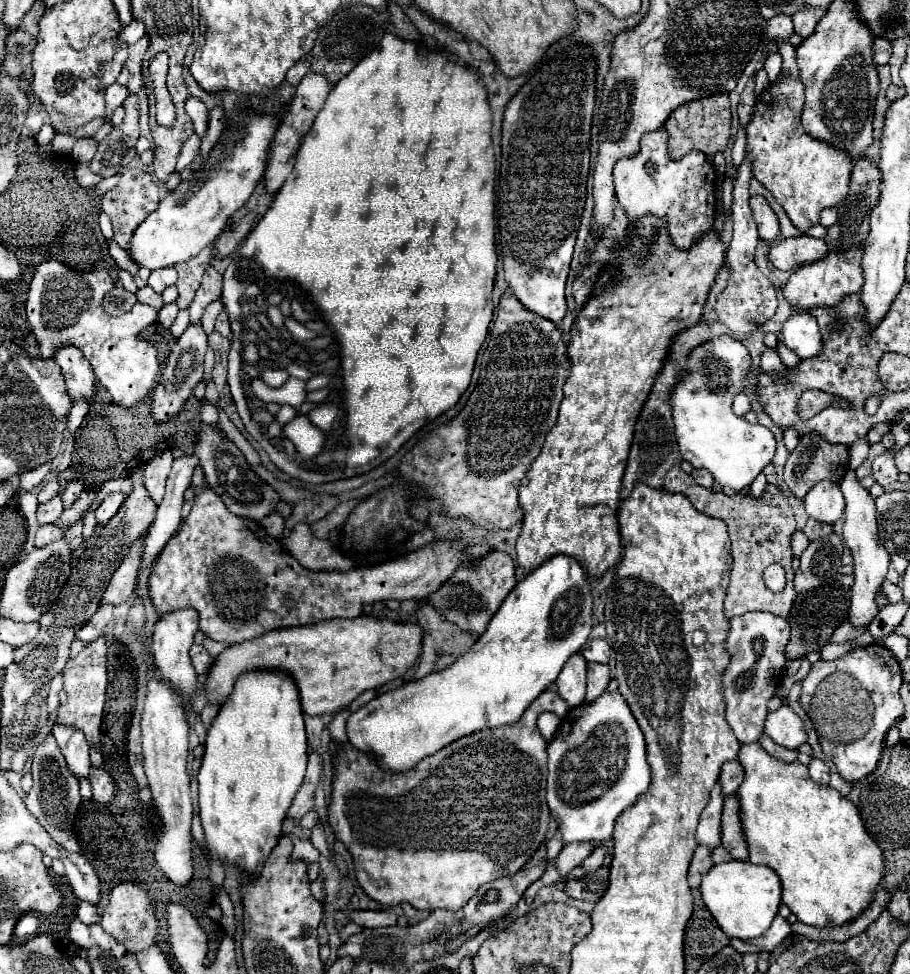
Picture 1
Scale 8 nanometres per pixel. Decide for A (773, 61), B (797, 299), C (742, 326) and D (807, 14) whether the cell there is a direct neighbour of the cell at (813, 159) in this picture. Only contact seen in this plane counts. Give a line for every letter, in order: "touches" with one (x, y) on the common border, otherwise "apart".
A: touches (781, 63)
B: touches (848, 184)
C: touches (753, 161)
D: touches (793, 24)

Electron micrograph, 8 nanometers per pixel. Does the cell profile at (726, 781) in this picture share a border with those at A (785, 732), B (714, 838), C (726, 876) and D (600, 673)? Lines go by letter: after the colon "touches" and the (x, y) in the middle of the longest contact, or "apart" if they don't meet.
A: apart
B: touches (721, 788)
C: apart
D: apart

